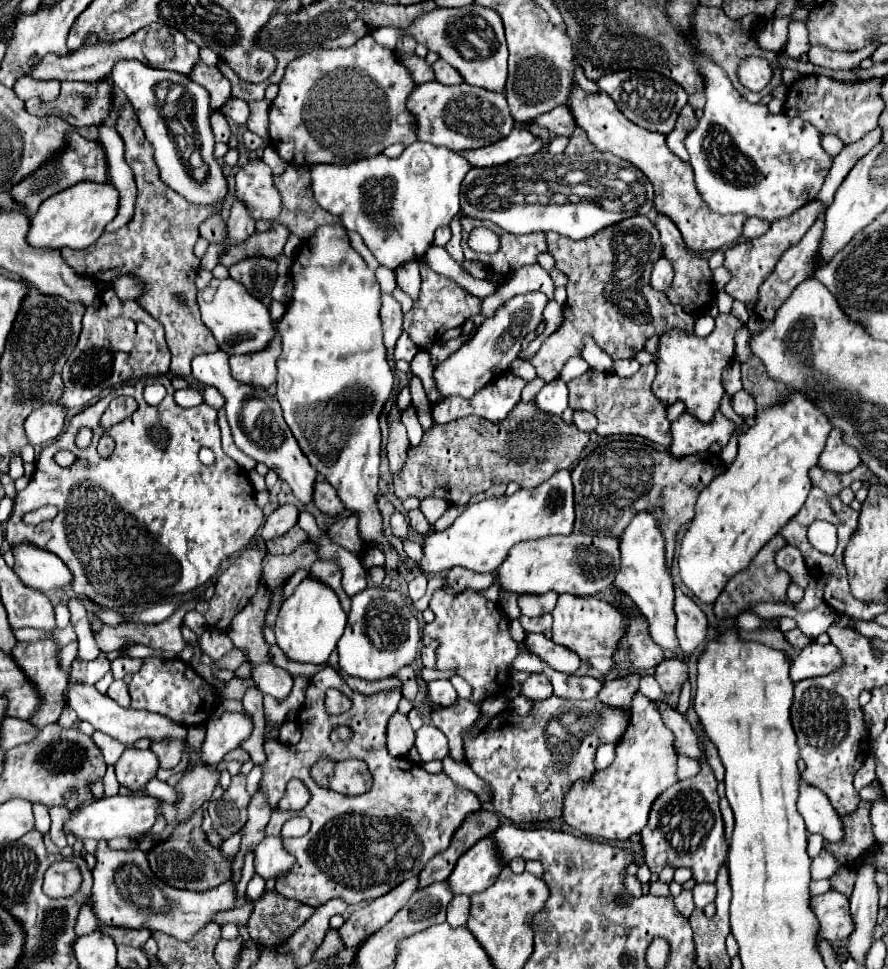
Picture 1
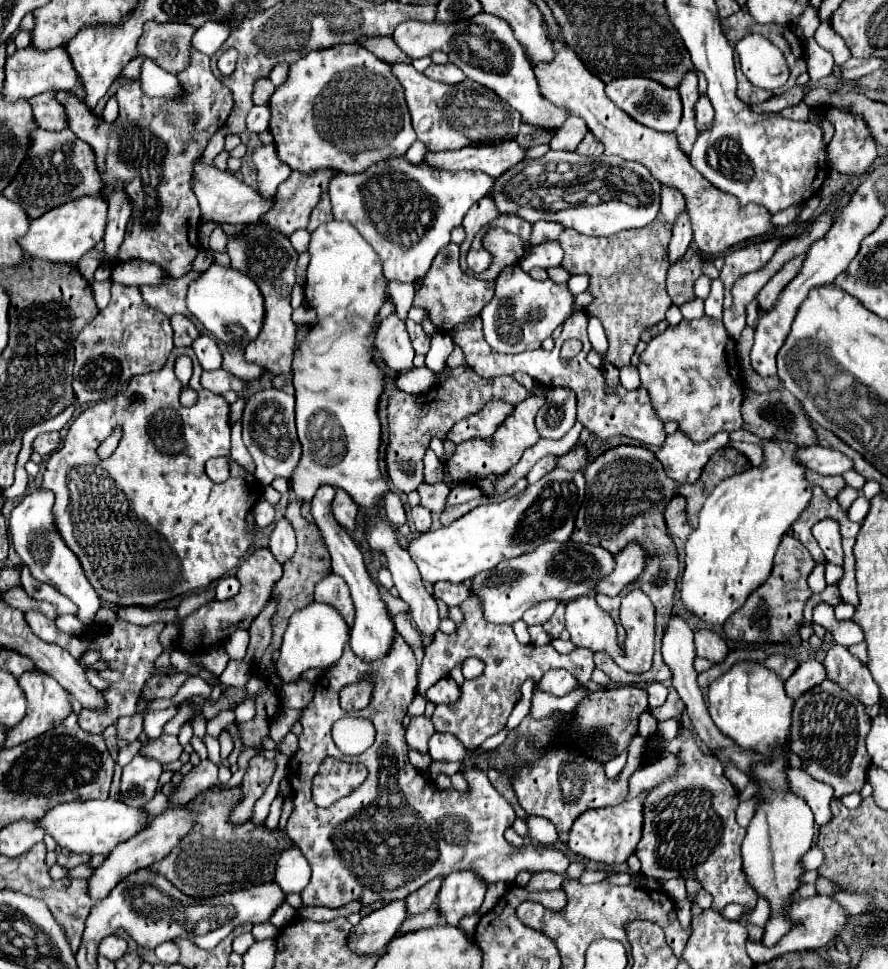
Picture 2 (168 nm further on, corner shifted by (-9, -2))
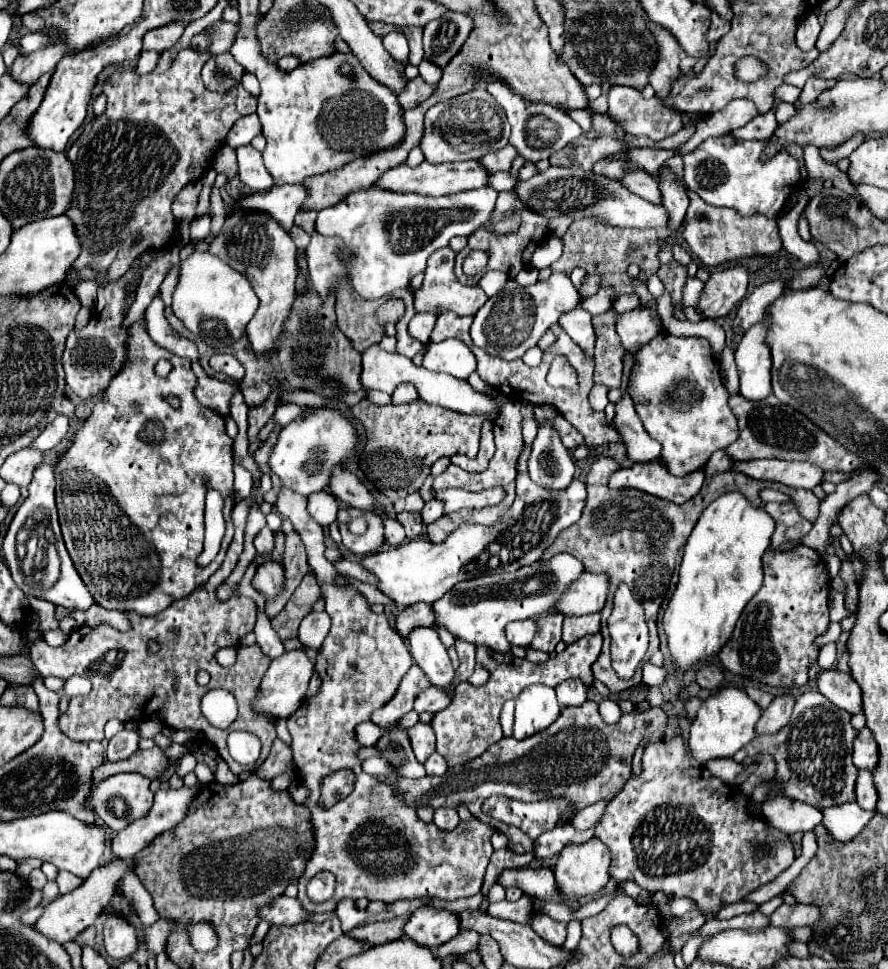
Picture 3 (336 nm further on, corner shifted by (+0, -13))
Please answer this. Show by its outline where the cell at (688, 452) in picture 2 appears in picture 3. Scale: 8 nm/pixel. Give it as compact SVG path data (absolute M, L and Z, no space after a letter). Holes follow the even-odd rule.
M657 459L615 471L609 477L609 485L611 489L639 489L647 495L683 505L699 493L703 479L705 479L703 469L687 477L675 477Z

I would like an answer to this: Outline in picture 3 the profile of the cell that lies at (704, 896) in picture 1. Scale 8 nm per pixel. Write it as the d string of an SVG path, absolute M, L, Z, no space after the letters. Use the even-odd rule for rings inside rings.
M675 897L675 901L671 903L671 913L673 913L673 917L681 917L681 915L685 915L693 905L695 905L695 901L691 901L691 899L687 899L687 897Z

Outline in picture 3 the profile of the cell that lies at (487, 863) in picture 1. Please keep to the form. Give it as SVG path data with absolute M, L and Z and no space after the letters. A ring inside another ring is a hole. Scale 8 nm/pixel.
M421 907L409 915L403 933L417 945L433 949L447 943L459 933L459 919L455 917L455 913Z

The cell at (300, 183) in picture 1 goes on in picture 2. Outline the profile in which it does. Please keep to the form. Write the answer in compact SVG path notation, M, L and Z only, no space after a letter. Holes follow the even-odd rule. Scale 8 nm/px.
M324 192L324 196L320 196L320 202L314 206L312 214L310 214L310 224L308 224L308 232L314 232L320 224L330 222L332 220L332 206L330 206L330 196L328 192Z

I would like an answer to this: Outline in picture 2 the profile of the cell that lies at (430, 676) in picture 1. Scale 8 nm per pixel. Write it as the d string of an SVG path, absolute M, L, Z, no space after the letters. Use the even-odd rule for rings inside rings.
M468 658L468 660L464 660L464 664L462 664L462 674L464 674L466 680L480 676L482 670L484 670L484 662L478 660L478 658Z

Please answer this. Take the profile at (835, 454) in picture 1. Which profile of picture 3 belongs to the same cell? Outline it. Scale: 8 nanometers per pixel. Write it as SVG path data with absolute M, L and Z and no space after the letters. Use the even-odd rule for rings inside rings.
M753 459L739 461L733 465L733 469L759 481L777 481L795 489L813 489L823 479L823 471L817 465L809 465L803 461Z

